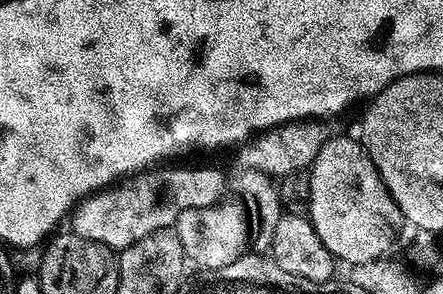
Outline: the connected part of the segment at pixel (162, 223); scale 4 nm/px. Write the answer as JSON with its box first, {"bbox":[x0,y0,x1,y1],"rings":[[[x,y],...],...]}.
{"bbox":[71,165,230,249],"rings":[[[180,165],[150,169],[125,185],[88,196],[72,213],[71,230],[78,237],[100,243],[103,247],[123,249],[156,231],[169,230],[186,209],[214,207],[225,198],[224,190],[230,187],[230,183],[229,180],[228,183],[224,180],[224,175],[218,168],[176,166]]]}

